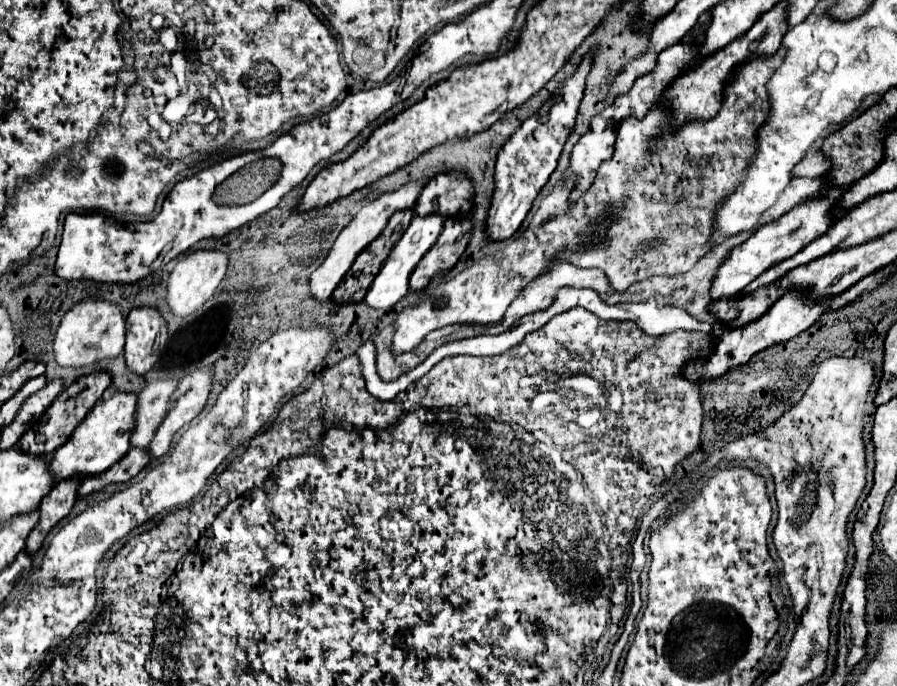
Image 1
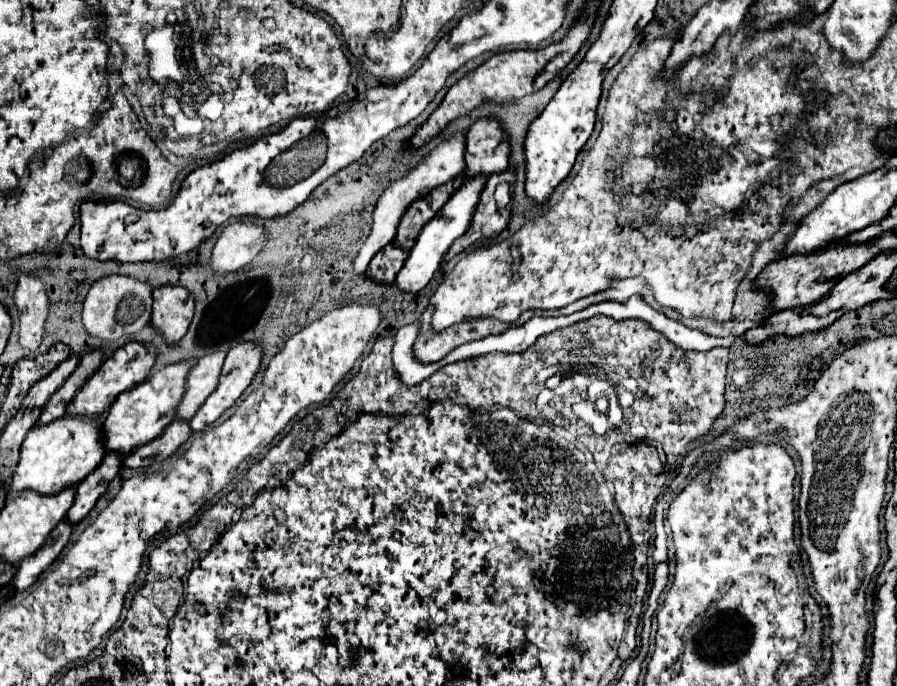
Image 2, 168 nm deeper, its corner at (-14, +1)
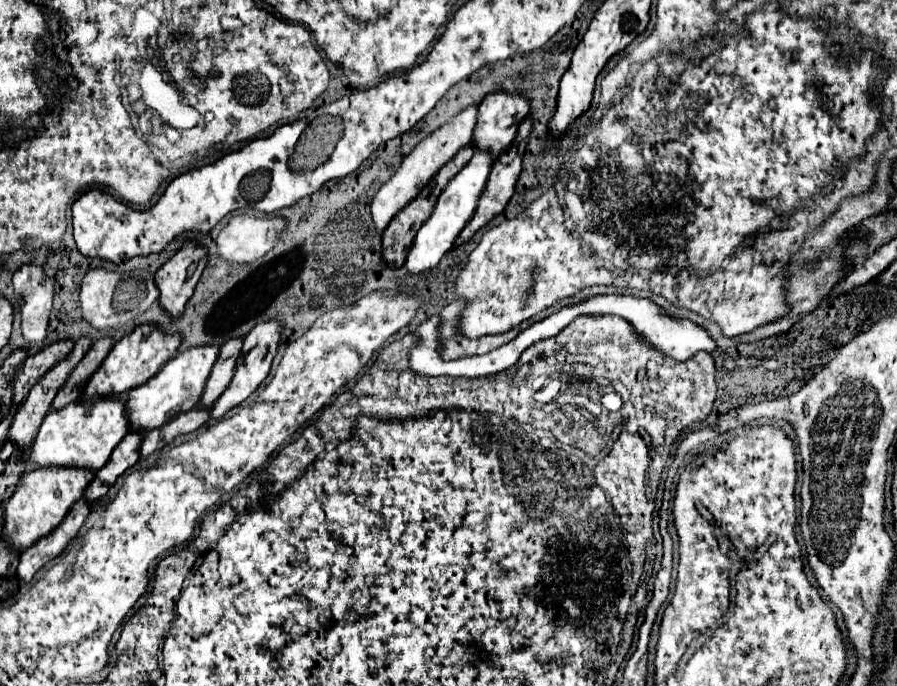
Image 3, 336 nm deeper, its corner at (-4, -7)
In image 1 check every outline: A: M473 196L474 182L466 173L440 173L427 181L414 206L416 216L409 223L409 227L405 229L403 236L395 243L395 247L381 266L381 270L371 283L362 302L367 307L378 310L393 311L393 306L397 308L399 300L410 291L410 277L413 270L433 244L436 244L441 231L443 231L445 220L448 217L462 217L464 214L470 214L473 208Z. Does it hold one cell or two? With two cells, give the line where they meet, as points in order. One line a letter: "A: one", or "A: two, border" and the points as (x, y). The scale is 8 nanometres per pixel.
A: two, border (416, 216), (435, 212), (446, 218)

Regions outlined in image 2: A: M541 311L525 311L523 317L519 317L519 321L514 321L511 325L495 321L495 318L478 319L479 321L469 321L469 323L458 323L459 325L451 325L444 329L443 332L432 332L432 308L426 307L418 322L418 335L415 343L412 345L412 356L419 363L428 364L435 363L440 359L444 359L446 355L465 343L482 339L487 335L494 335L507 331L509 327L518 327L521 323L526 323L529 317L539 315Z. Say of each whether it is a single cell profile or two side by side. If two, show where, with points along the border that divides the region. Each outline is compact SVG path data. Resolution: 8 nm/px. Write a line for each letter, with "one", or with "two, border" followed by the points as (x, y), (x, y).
A: one

